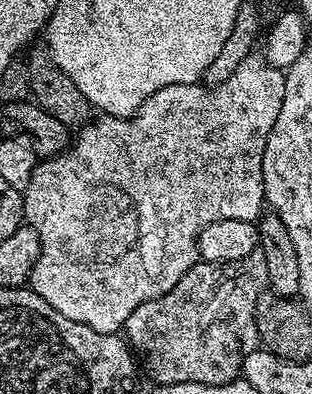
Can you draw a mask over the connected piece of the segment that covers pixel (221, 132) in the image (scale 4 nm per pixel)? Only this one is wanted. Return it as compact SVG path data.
M250 55L233 71L233 75L220 85L208 87L206 84L196 83L161 87L161 91L153 91L153 95L149 95L149 99L141 103L141 107L132 117L96 116L74 134L70 145L62 153L42 158L36 165L26 189L22 190L23 220L33 227L33 231L37 231L41 239L41 251L31 272L29 288L41 295L41 299L45 299L45 303L49 303L53 311L61 311L65 319L73 319L73 323L85 323L85 327L93 327L93 331L119 333L126 326L129 315L133 315L133 311L137 311L141 303L157 299L165 295L165 291L173 291L181 275L189 272L195 262L200 260L199 236L205 227L209 227L209 223L225 219L258 222L265 209L261 163L269 131L273 131L273 123L277 123L281 99L285 99L283 74L284 70L274 69L262 55Z

